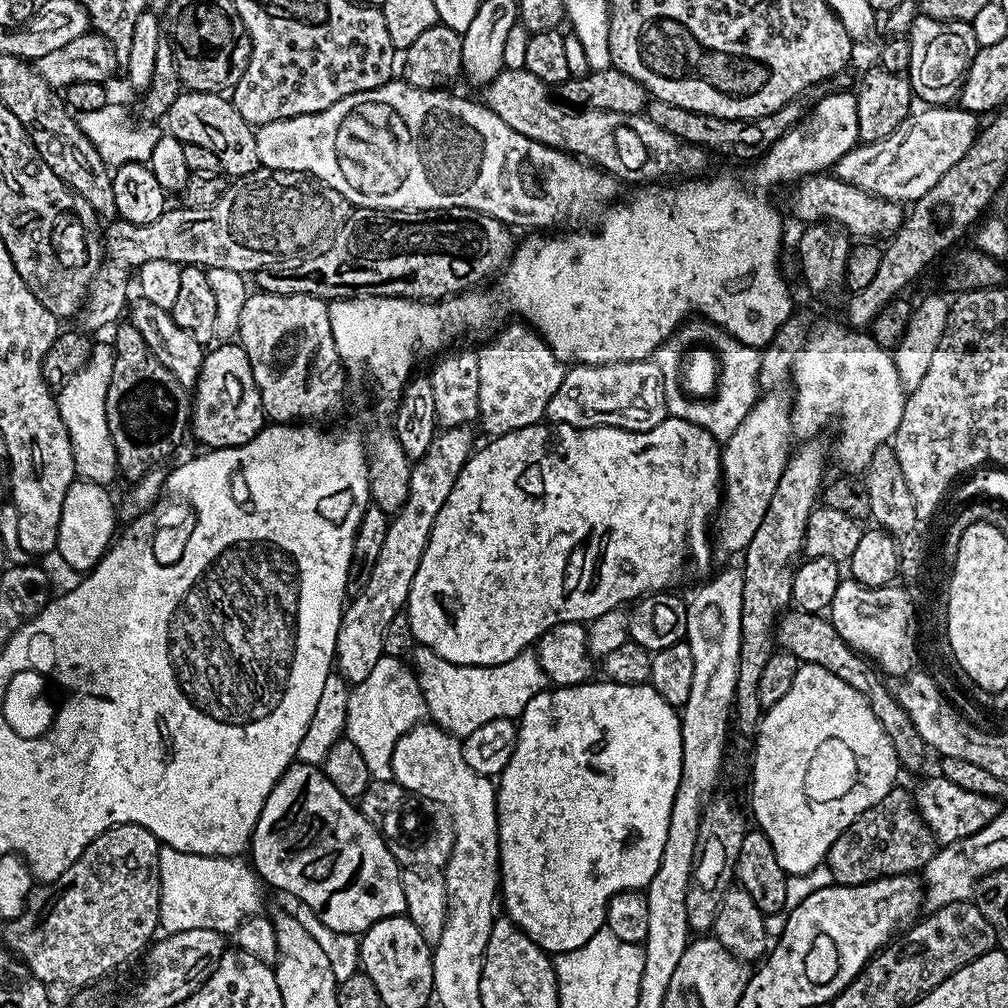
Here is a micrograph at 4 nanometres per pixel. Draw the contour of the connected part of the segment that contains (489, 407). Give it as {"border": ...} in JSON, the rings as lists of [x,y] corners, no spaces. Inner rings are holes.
{"border":[[[523,322],[515,323],[506,325],[478,352],[478,424],[492,438],[541,423],[566,371],[565,361],[554,355],[535,328]]]}

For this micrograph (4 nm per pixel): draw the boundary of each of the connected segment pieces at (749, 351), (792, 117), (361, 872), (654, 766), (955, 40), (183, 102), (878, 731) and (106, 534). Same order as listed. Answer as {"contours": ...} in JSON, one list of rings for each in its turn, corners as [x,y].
{"contours":[[[[696,318],[677,328],[656,349],[654,359],[668,360],[668,368],[672,368],[672,360],[676,360],[676,356],[686,356],[686,349],[689,346],[704,345],[715,353],[716,359],[719,361],[719,383],[716,385],[714,394],[724,396],[724,408],[728,408],[728,412],[720,412],[720,416],[724,416],[724,420],[720,420],[720,428],[716,428],[716,432],[730,432],[733,435],[734,430],[738,430],[742,418],[746,418],[746,414],[758,399],[756,384],[758,385],[760,380],[761,353],[757,349],[738,342],[729,332],[724,332],[718,325],[709,324],[703,318]]],[[[652,98],[646,105],[646,114],[650,122],[662,126],[662,130],[668,130],[670,134],[703,148],[709,153],[721,152],[722,155],[729,156],[732,160],[756,162],[768,153],[770,146],[774,146],[778,138],[782,138],[782,134],[786,134],[798,121],[804,119],[806,108],[803,108],[800,103],[799,99],[791,100],[786,102],[786,106],[765,116],[759,116],[757,120],[743,120],[742,118],[718,118]]],[[[296,762],[284,771],[284,777],[277,782],[272,793],[266,798],[266,806],[262,806],[262,814],[256,820],[256,829],[252,835],[250,863],[255,868],[257,876],[269,889],[272,887],[277,888],[280,892],[289,892],[294,898],[293,901],[310,906],[310,910],[316,912],[318,919],[332,930],[363,934],[367,928],[374,926],[374,922],[378,922],[382,918],[405,915],[406,898],[400,881],[402,868],[401,865],[396,865],[397,857],[390,844],[388,848],[387,842],[380,837],[380,831],[381,829],[377,825],[370,823],[361,814],[359,807],[353,801],[347,800],[342,794],[338,794],[338,790],[334,790],[332,783],[324,777],[323,771],[317,765]]],[[[585,682],[569,688],[553,687],[539,692],[518,717],[518,742],[506,770],[498,777],[496,789],[496,821],[500,835],[500,892],[502,908],[507,919],[513,920],[524,933],[549,954],[578,950],[596,932],[605,927],[604,915],[610,898],[617,892],[635,892],[647,889],[658,874],[662,862],[662,850],[666,850],[666,830],[670,830],[670,810],[674,810],[674,794],[678,794],[678,782],[682,770],[682,734],[680,716],[673,705],[662,698],[647,684],[592,684]]],[[[917,14],[906,39],[910,46],[906,75],[912,83],[913,97],[917,101],[925,100],[923,103],[928,106],[951,105],[958,96],[957,85],[963,81],[976,56],[978,45],[971,23],[966,20],[939,20]]],[[[181,91],[180,96],[174,98],[174,106],[170,106],[162,120],[168,123],[167,135],[178,138],[184,145],[206,146],[206,150],[218,154],[220,172],[229,178],[250,175],[261,167],[253,125],[248,124],[242,114],[238,114],[227,95]]],[[[801,663],[798,674],[794,674],[794,686],[790,686],[788,693],[761,715],[760,727],[754,737],[754,743],[756,743],[756,753],[753,751],[750,756],[750,780],[752,776],[752,812],[756,815],[755,827],[766,834],[770,846],[774,846],[778,866],[782,866],[782,870],[789,877],[805,875],[825,863],[830,846],[836,841],[838,834],[842,834],[842,830],[846,830],[846,826],[850,826],[850,822],[858,819],[863,812],[870,810],[874,802],[886,798],[886,794],[897,783],[896,775],[902,772],[894,746],[886,730],[883,729],[882,722],[874,716],[867,698],[819,664]]],[[[78,478],[72,482],[70,489],[66,492],[65,501],[62,504],[62,521],[59,523],[56,554],[68,567],[80,572],[79,574],[91,571],[92,567],[104,556],[115,537],[114,526],[118,524],[118,512],[115,501],[112,502],[108,491],[110,490],[105,485]]]]}

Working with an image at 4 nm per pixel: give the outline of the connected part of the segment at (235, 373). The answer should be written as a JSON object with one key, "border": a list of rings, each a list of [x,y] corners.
{"border":[[[220,342],[211,351],[204,357],[200,377],[196,380],[194,395],[190,400],[190,432],[208,450],[241,448],[266,426],[258,386],[250,370],[250,358],[246,358],[246,350],[239,342]]]}

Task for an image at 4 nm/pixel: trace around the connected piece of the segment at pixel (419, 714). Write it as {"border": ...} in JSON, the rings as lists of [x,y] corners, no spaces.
{"border":[[[385,654],[370,670],[369,677],[349,691],[346,738],[358,746],[372,779],[388,781],[394,778],[392,758],[397,742],[428,717],[428,707],[415,671],[405,661]]]}

